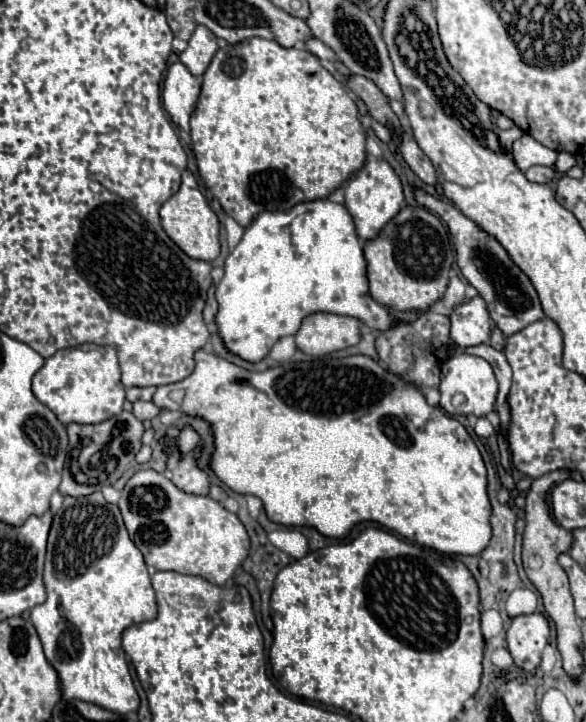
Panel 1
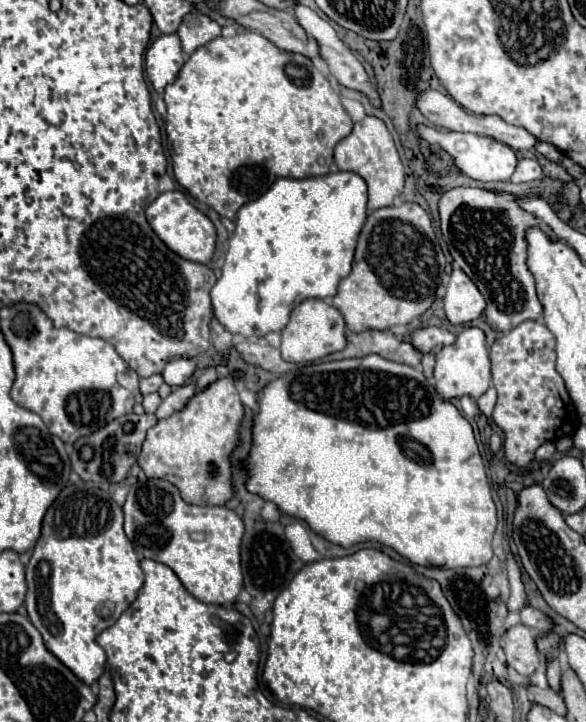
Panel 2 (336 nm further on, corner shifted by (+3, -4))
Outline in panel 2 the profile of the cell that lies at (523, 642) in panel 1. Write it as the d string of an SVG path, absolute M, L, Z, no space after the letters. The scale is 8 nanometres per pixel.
M517 624L507 630L503 644L507 664L515 668L521 676L531 676L539 668L539 652L531 630L523 624Z

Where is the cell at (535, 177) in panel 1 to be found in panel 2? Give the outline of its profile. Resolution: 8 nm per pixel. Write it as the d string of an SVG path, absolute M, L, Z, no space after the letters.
M521 158L511 176L511 182L521 184L521 182L533 182L533 180L541 180L541 178L543 178L541 164L535 158Z

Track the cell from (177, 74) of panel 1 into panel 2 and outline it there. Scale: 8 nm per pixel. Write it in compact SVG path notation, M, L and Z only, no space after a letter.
M175 32L161 34L157 40L151 42L145 52L145 72L159 94L163 94L165 86L177 78L179 66L183 66L183 62L185 58L181 50L181 40Z

